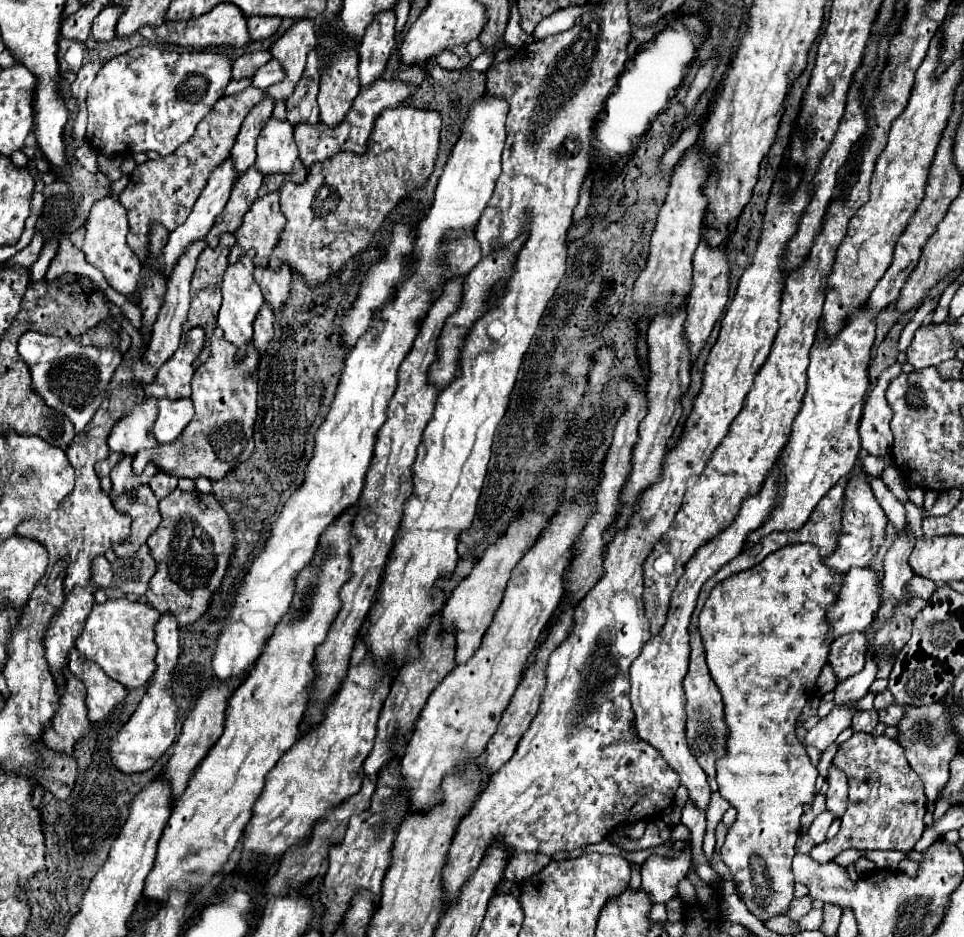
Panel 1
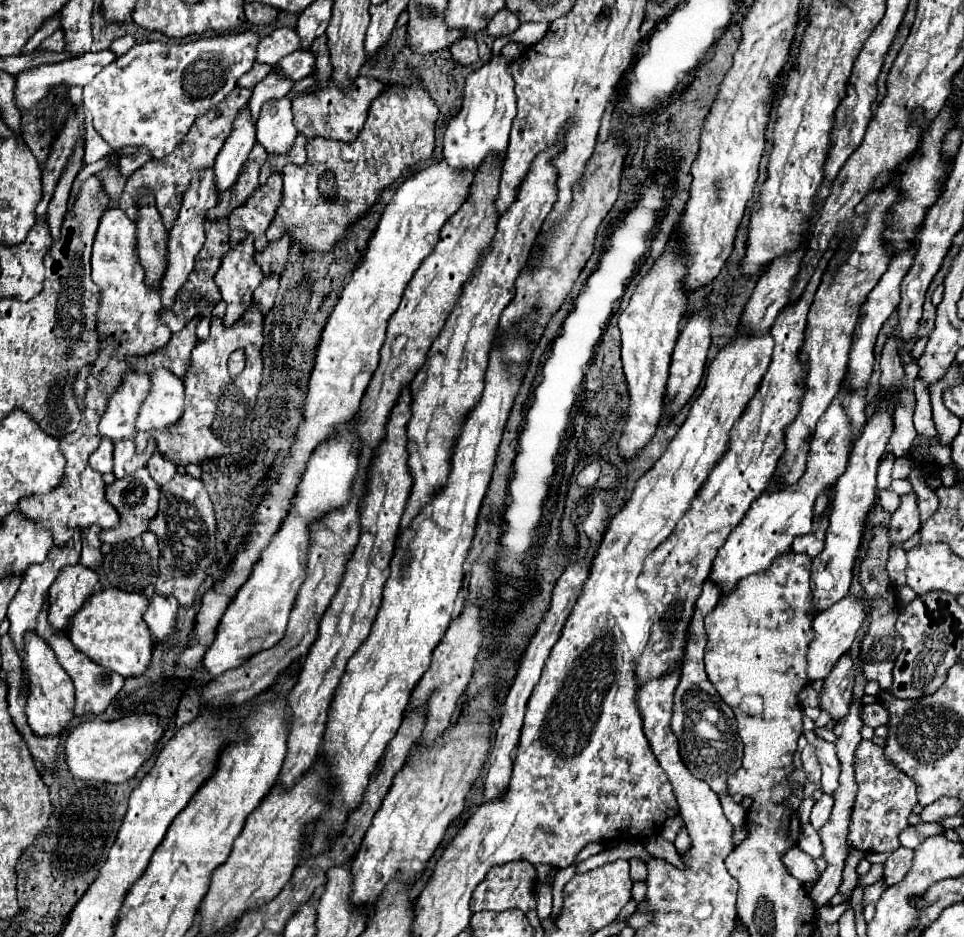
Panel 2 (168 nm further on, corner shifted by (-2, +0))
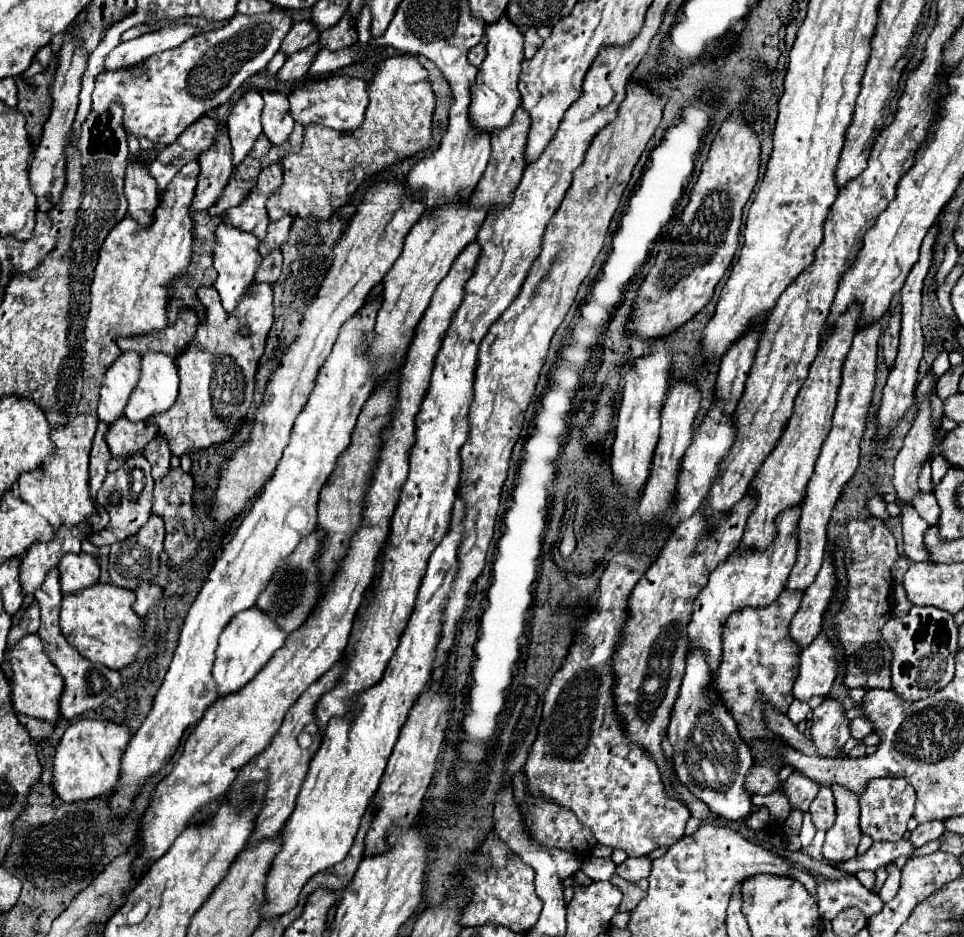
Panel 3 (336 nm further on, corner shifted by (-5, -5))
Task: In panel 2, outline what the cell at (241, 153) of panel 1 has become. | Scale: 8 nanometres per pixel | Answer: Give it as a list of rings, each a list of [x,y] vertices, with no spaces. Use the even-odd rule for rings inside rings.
[[[271,72],[267,78],[263,78],[255,88],[253,88],[253,96],[249,100],[249,110],[251,110],[251,118],[253,122],[257,122],[259,114],[261,114],[261,108],[265,102],[269,100],[279,100],[279,98],[285,98],[285,94],[291,90],[293,82]]]

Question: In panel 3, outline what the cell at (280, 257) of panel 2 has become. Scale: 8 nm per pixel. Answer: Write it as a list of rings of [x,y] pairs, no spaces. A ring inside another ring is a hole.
[[[284,215],[284,219],[280,219],[280,221],[268,225],[268,235],[266,235],[266,239],[260,243],[260,247],[258,247],[258,251],[260,251],[262,257],[268,255],[274,247],[280,247],[280,245],[286,241],[288,231],[290,231],[290,223],[292,223],[292,217],[290,217],[290,215]]]

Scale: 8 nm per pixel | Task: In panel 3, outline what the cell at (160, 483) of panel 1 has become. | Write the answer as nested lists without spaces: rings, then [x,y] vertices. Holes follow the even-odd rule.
[[[158,433],[156,439],[152,439],[152,443],[148,443],[148,447],[144,447],[144,457],[148,459],[148,463],[152,465],[152,477],[156,481],[164,479],[170,471],[170,451],[168,451],[168,441]]]

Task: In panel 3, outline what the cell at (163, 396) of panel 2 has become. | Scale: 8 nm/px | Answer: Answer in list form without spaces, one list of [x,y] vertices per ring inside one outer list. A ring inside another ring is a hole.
[[[164,353],[142,355],[140,379],[138,379],[136,387],[132,389],[132,395],[128,397],[128,403],[124,407],[124,415],[130,421],[146,421],[148,417],[152,417],[156,413],[168,411],[168,407],[172,407],[176,397],[178,397],[178,383],[180,383],[178,371],[176,371],[176,363],[172,357],[168,357]]]

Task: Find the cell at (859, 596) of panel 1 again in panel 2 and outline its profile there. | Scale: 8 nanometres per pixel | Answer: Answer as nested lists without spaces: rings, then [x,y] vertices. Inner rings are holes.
[[[847,594],[845,598],[841,598],[841,602],[835,602],[833,606],[829,606],[829,610],[825,612],[819,612],[813,620],[813,630],[815,630],[815,640],[809,644],[809,652],[807,652],[807,662],[809,662],[809,680],[823,680],[829,676],[829,672],[833,670],[835,662],[839,660],[841,654],[845,654],[859,628],[863,626],[863,620],[865,620],[865,604],[863,604],[863,598],[861,596],[855,596],[855,594]]]

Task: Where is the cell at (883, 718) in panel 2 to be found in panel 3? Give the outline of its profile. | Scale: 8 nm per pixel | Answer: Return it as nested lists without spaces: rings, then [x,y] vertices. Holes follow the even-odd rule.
[[[856,717],[850,721],[850,735],[858,741],[862,741],[866,735],[872,733],[872,723],[866,717]]]

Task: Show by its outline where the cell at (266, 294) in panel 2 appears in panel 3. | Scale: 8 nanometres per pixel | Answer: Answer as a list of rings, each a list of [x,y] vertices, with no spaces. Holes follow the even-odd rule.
[[[272,251],[268,253],[258,271],[256,271],[256,283],[274,283],[280,277],[280,267],[282,267],[282,253],[280,251]]]

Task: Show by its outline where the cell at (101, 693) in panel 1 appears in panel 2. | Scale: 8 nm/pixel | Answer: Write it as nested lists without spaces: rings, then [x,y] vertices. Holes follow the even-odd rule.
[[[45,602],[45,610],[39,614],[37,618],[37,634],[49,642],[49,646],[55,650],[59,664],[65,668],[65,672],[71,676],[73,684],[75,684],[75,714],[83,716],[83,714],[101,714],[105,712],[105,708],[109,706],[109,702],[115,698],[115,694],[121,690],[123,686],[123,678],[117,672],[111,672],[107,668],[97,666],[93,660],[89,660],[83,652],[75,650],[75,646],[71,644],[71,640],[65,634],[57,634],[49,622],[47,622],[47,602]]]

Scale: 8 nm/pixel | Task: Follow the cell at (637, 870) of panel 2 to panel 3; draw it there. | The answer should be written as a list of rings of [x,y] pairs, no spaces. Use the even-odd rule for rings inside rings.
[[[617,874],[612,877],[611,883],[620,887],[622,893],[624,893],[624,899],[622,899],[618,911],[632,911],[644,899],[646,889],[649,886],[647,879],[642,879],[637,883],[630,883],[630,881],[622,879]]]

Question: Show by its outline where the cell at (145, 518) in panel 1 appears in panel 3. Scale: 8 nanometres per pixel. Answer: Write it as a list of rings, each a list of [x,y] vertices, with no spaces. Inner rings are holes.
[[[134,455],[134,457],[126,459],[118,471],[106,475],[106,479],[98,491],[98,505],[102,505],[108,511],[110,521],[102,531],[92,533],[88,537],[90,543],[94,543],[96,547],[112,545],[112,543],[124,541],[126,537],[136,535],[136,531],[140,531],[140,527],[152,515],[152,489],[154,487],[150,487],[148,481],[154,481],[154,479],[150,475],[150,463],[142,455]]]

